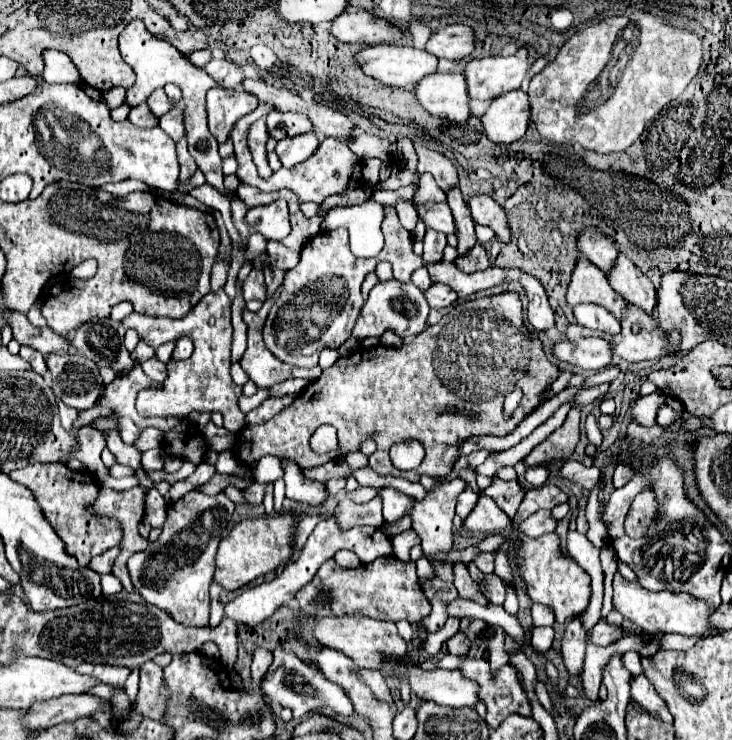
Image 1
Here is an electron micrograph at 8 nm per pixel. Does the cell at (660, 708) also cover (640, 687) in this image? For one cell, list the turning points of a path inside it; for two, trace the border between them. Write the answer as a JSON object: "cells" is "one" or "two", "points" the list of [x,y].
{"cells":"one","points":[[648,698]]}

